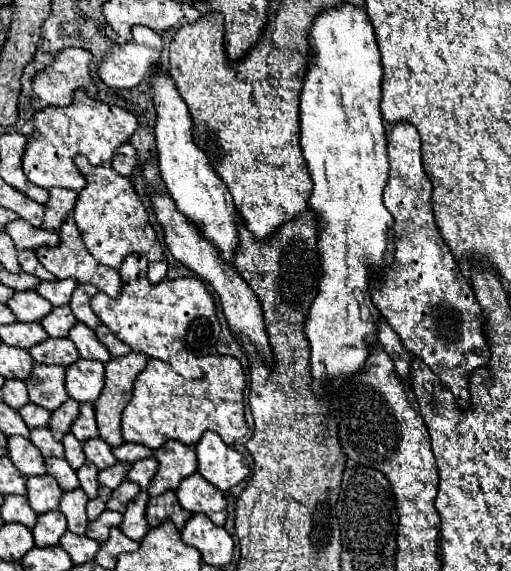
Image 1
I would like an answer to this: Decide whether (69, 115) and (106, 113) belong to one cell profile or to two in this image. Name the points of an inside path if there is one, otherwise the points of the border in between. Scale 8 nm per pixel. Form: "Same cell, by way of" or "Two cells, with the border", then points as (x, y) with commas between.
Same cell, by way of (87, 124)

